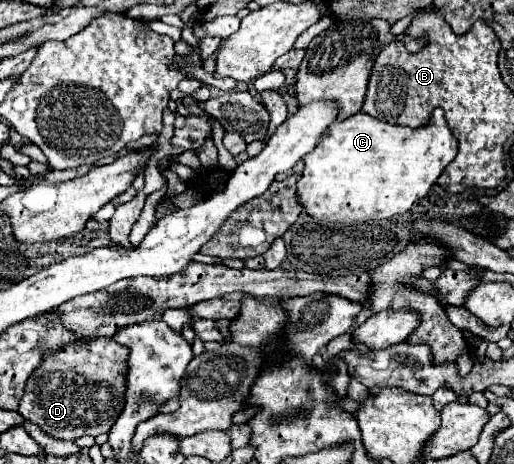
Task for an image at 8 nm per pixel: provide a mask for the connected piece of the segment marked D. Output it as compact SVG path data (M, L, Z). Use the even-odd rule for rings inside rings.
M93 338L45 356L43 364L29 376L17 412L55 440L75 442L81 436L95 438L109 432L125 404L125 354L125 346L117 346L117 342Z

